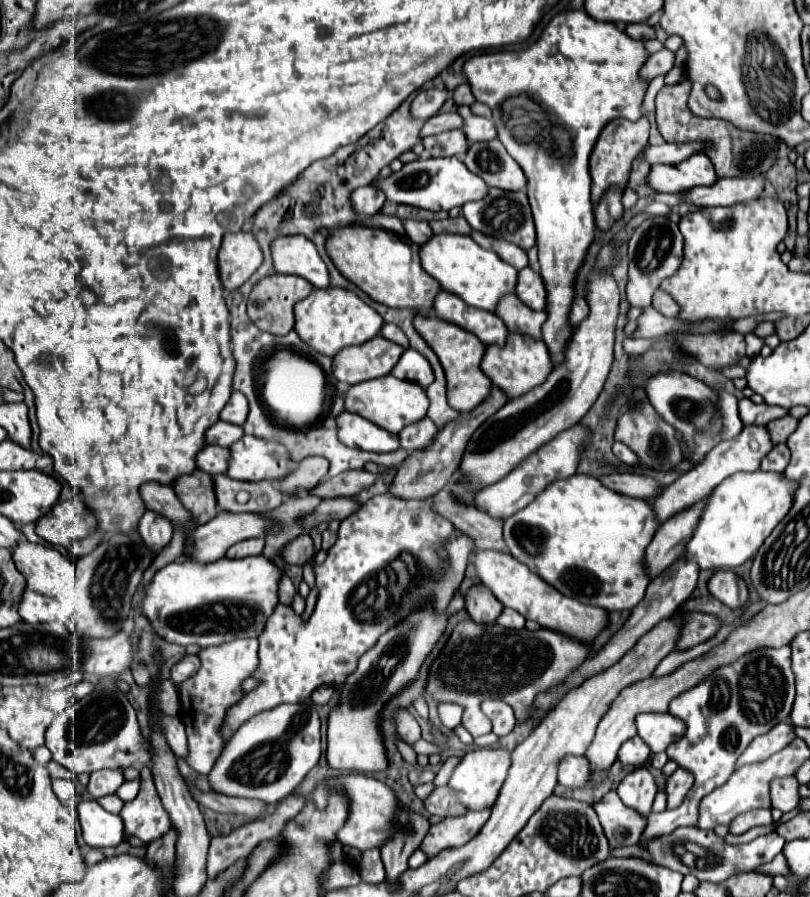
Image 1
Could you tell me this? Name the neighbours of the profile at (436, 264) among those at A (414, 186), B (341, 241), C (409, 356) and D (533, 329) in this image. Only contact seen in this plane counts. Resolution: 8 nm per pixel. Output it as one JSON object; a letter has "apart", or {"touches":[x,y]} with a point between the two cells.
{"A":"apart","B":{"touches":[427,271]},"C":"apart","D":{"touches":[500,298]}}

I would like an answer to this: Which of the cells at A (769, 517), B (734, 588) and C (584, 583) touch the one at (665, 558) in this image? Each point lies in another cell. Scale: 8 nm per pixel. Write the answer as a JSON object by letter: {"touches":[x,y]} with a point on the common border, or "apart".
{"A":{"touches":[694,526]},"B":"apart","C":{"touches":[645,553]}}

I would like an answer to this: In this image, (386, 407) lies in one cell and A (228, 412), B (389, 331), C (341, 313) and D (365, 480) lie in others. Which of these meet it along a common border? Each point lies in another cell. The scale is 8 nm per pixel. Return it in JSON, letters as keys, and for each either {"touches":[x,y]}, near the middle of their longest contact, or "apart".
{"A":"apart","B":"apart","C":"apart","D":"apart"}

